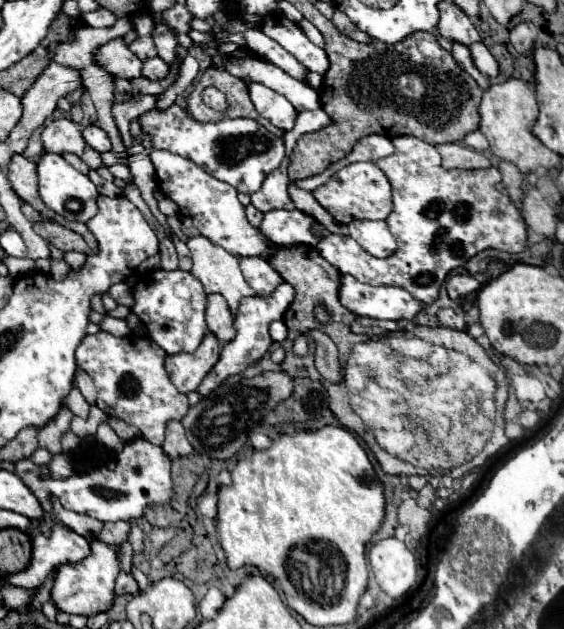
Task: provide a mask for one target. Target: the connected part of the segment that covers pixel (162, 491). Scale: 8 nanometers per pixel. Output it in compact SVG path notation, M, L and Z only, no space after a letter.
M132 439L124 445L120 453L116 453L108 465L92 469L92 473L76 473L70 479L50 479L44 477L46 469L42 465L32 463L30 459L22 459L16 463L16 473L30 487L30 491L40 499L44 507L44 517L52 515L52 503L48 495L60 499L66 509L86 513L98 521L134 521L144 517L146 509L152 505L168 505L172 501L174 483L170 473L172 459L164 453L162 447L148 443L146 439Z

